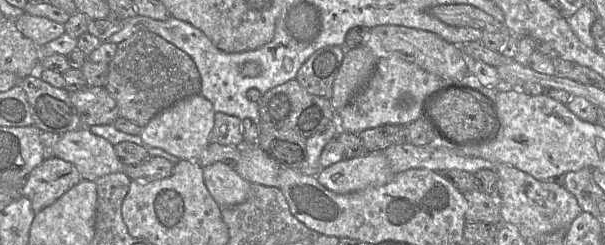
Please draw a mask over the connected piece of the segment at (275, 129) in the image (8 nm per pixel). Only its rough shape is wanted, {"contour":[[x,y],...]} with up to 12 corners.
{"contour":[[296,79],[258,101],[257,145],[300,170],[306,141],[335,120]]}

